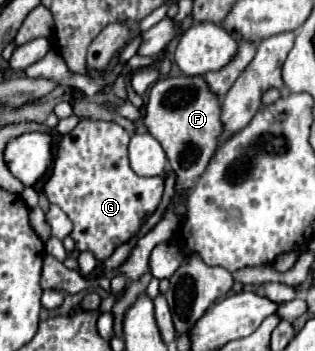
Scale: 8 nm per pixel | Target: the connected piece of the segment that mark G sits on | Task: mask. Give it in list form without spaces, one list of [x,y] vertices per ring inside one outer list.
[[[80,120],[70,134],[62,136],[56,150],[52,174],[44,184],[48,200],[52,204],[58,204],[74,222],[72,238],[76,240],[76,250],[80,252],[90,250],[94,252],[96,260],[106,260],[122,244],[122,232],[136,232],[136,226],[142,226],[150,216],[150,212],[158,208],[164,192],[162,176],[140,178],[132,172],[128,164],[128,142],[130,142],[130,134],[114,122]]]

